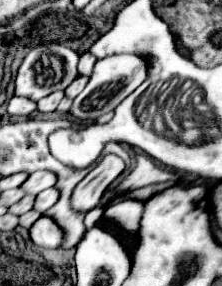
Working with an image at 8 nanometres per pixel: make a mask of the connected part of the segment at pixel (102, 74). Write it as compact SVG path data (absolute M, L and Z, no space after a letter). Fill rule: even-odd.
M109 55L105 59L99 59L95 63L95 69L91 73L91 79L87 87L73 99L71 115L81 121L95 121L97 117L113 111L127 95L131 95L145 79L147 79L149 63L145 57L139 55Z

